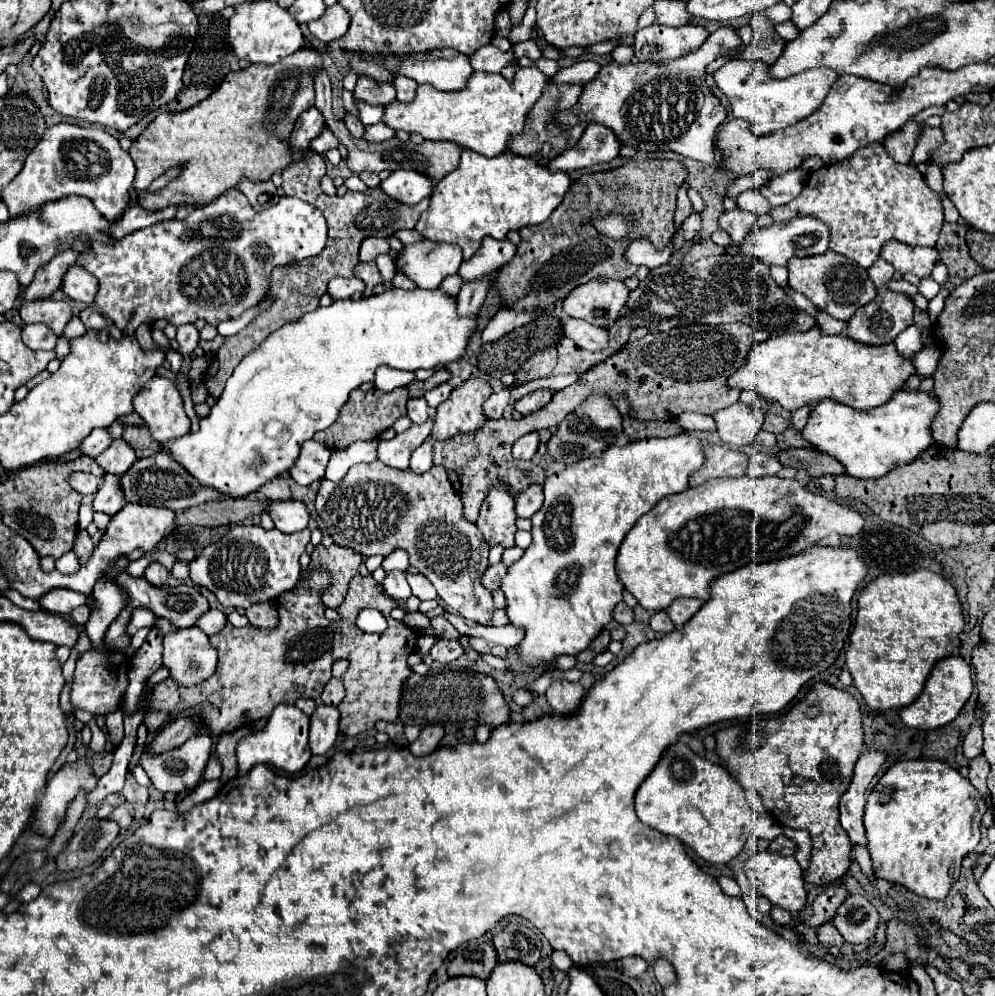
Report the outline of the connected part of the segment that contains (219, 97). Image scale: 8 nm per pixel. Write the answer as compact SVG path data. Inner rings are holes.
M300 49L294 55L278 61L278 65L250 65L236 73L230 73L222 85L202 103L184 113L160 113L132 143L130 157L136 165L134 189L138 203L146 211L160 211L168 205L196 203L206 205L220 197L224 191L234 189L240 179L268 181L274 173L286 169L294 161L302 161L306 151L290 149L290 133L296 117L314 105L314 75L322 67L322 53L316 49ZM170 167L182 167L180 175L160 191L150 191L150 183L166 173Z

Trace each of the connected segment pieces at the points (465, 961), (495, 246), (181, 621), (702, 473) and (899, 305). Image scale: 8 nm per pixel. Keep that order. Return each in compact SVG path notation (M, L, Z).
M476 941L456 951L454 959L448 965L448 975L450 977L472 975L478 979L488 979L496 965L498 965L498 957L492 945Z
M486 237L482 241L482 247L460 265L458 275L464 281L472 281L478 279L482 275L490 275L496 269L500 269L502 265L506 265L516 253L516 245L512 245L508 239L496 241L492 237Z
M122 573L118 577L118 587L122 589L122 593L128 597L128 603L126 607L122 609L122 613L118 617L122 619L130 619L132 611L136 607L144 607L144 609L150 609L154 615L158 617L166 617L170 619L176 627L184 629L184 627L192 627L196 623L196 619L206 613L210 607L208 607L208 601L200 595L200 591L192 585L176 585L176 587L156 587L156 585L150 585L144 577L132 577L132 575L126 575Z
M704 443L704 465L690 475L690 487L698 487L714 477L742 477L748 457L742 451L716 443Z
M880 289L874 301L848 321L848 337L862 345L886 345L912 325L914 303L904 293Z

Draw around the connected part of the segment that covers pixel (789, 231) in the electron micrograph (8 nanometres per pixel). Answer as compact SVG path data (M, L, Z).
M794 217L790 219L790 223L774 223L768 229L758 229L752 231L744 243L736 245L738 253L744 257L752 257L752 259L760 259L768 265L782 265L786 267L788 261L792 259L792 255L796 257L810 257L810 255L820 255L824 251L828 251L828 227L822 221L814 221L814 217Z

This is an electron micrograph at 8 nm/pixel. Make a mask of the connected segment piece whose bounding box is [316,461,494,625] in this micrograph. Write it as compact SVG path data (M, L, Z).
M382 461L354 465L338 483L328 479L322 481L316 497L316 511L336 545L350 547L360 555L380 553L384 557L390 555L394 549L408 551L410 565L416 567L436 587L438 597L444 601L446 607L450 607L464 619L488 625L494 613L494 603L492 593L482 585L482 573L488 569L490 545L482 541L482 533L478 533L476 523L462 517L462 499L456 495L456 491L452 491L452 483L440 465L432 465L430 471L420 475L416 475L412 469L400 471L388 467Z

